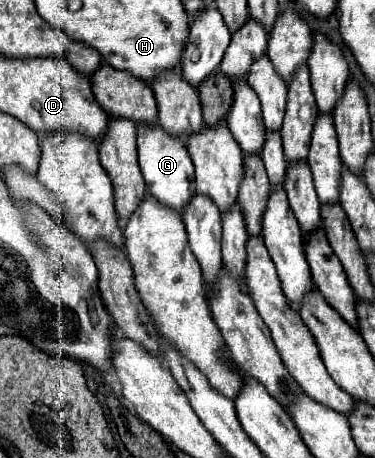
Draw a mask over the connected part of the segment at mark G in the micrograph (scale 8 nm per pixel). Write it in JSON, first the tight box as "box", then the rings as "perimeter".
{"box":[137,126,195,214],"perimeter":[[[157,126],[155,130],[137,132],[137,150],[139,150],[139,166],[149,194],[165,208],[183,214],[189,200],[195,196],[193,166],[185,142],[175,142],[175,138],[167,138],[167,134],[163,134],[163,130],[159,130]]]}

